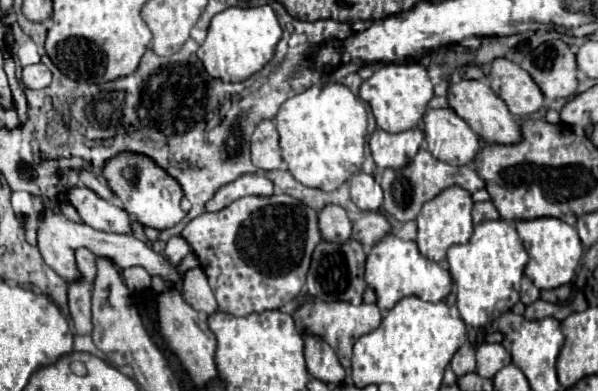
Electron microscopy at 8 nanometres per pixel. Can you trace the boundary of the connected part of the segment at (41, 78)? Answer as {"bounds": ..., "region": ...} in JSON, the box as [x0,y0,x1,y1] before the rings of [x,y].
{"bounds":[22,64,50,88],"region":[[[32,64],[22,68],[22,84],[24,88],[46,88],[50,84],[50,70],[44,64]]]}

